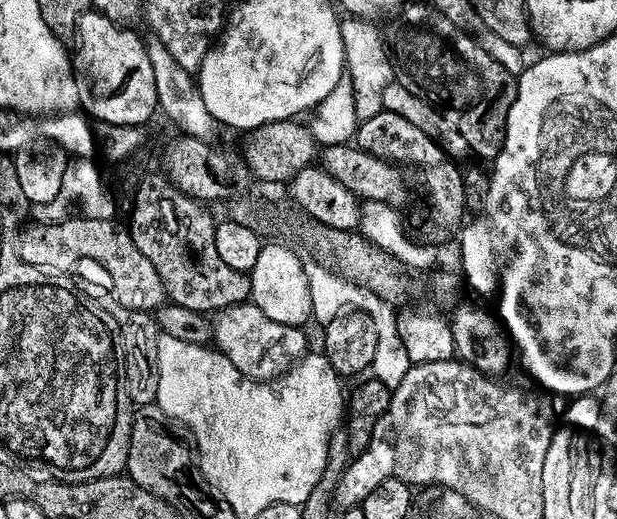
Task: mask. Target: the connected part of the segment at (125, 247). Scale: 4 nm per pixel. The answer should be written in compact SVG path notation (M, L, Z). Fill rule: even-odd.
M75 217L54 223L35 222L21 232L21 238L18 240L19 256L27 267L40 267L51 273L73 272L73 267L81 259L91 259L110 274L111 284L120 287L124 302L133 304L137 311L157 312L168 299L164 281L160 273L156 273L156 265L152 265L152 261L144 257L140 249L136 249L135 236L125 226L122 228L120 224L113 223L114 221L110 217Z

